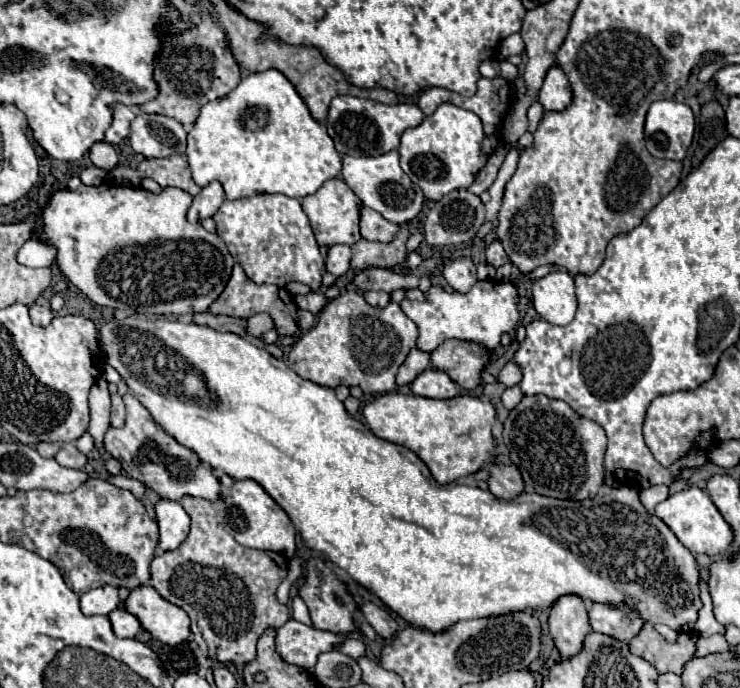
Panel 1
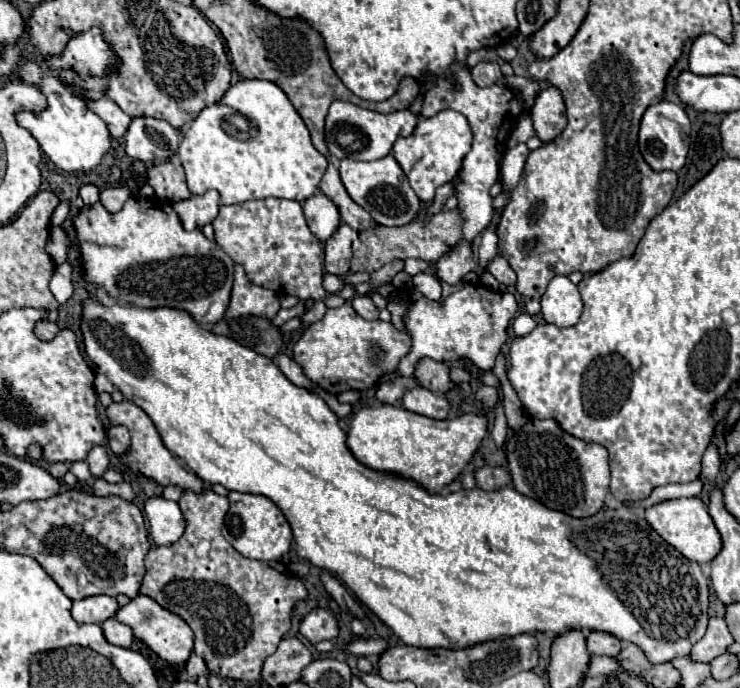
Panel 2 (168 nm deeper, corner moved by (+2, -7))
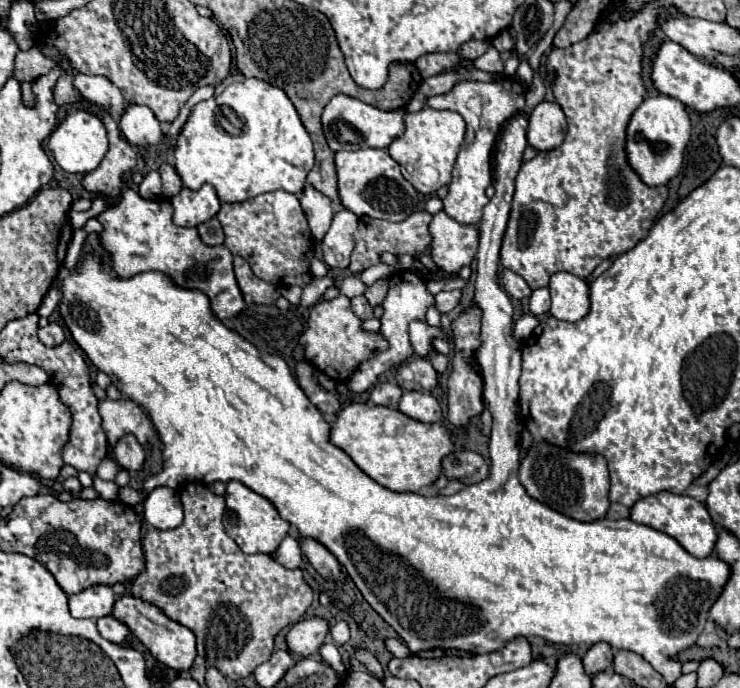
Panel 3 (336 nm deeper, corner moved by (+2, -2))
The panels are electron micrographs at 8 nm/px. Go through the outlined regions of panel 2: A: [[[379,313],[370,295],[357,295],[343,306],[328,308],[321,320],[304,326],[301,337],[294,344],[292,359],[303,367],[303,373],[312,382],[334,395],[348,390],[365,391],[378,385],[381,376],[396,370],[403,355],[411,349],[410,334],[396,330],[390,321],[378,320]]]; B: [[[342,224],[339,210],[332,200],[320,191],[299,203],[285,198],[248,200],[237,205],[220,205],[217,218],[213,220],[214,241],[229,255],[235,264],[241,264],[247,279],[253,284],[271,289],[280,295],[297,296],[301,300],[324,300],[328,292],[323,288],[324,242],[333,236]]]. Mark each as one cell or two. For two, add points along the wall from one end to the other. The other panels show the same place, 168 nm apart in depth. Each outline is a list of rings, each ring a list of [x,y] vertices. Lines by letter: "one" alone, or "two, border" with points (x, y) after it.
A: two, border (350, 301), (350, 305), (363, 318), (377, 320)
B: two, border (301, 203), (301, 209), (308, 228), (322, 244)

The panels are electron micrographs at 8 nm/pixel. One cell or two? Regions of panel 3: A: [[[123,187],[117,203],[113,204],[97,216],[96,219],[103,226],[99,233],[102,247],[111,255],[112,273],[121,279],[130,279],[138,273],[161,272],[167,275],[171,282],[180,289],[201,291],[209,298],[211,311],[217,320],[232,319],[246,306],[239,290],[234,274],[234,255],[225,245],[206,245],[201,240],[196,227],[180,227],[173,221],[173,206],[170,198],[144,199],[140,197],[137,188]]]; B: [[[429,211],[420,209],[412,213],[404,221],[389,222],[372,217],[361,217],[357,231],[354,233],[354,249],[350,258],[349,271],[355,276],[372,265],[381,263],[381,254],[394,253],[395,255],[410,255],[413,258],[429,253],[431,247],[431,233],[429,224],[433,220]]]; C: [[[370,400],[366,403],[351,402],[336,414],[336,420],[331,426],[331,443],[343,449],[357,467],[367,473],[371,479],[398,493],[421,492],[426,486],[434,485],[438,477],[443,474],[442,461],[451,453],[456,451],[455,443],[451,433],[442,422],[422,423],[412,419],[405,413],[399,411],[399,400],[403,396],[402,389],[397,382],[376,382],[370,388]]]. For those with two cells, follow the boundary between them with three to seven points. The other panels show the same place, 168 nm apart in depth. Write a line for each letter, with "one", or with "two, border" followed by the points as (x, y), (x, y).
A: one
B: one
C: two, border (369, 401), (383, 405), (397, 408)

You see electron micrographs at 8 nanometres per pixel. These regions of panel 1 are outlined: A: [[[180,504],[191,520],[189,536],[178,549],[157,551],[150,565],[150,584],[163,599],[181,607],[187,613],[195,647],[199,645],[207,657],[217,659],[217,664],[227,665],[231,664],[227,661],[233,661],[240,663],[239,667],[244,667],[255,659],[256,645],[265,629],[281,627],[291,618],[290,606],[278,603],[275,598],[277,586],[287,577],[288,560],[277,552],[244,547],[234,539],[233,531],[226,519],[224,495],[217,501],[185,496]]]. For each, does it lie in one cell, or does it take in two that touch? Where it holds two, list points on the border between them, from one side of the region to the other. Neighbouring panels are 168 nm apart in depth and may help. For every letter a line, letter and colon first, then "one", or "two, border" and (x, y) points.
A: one

